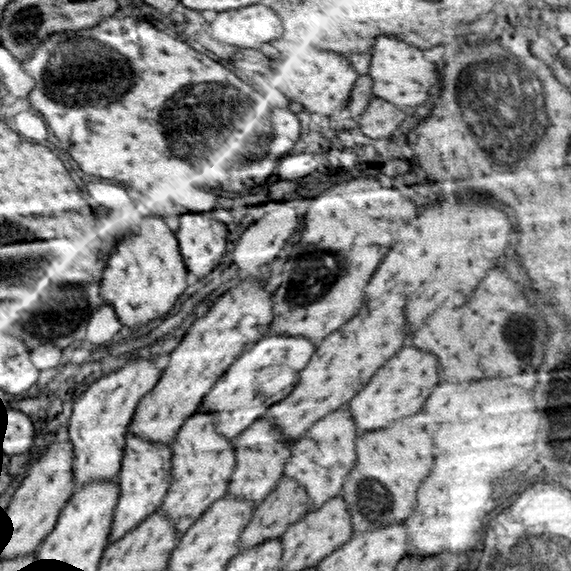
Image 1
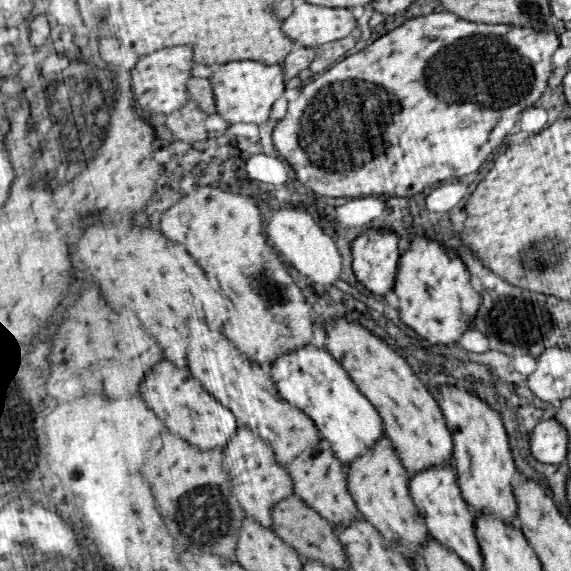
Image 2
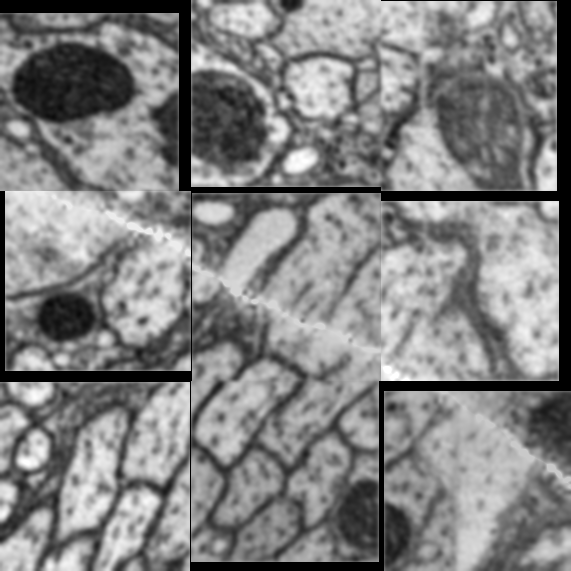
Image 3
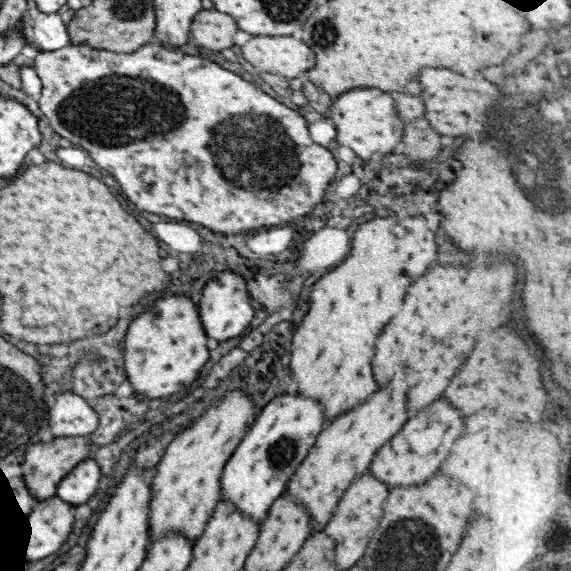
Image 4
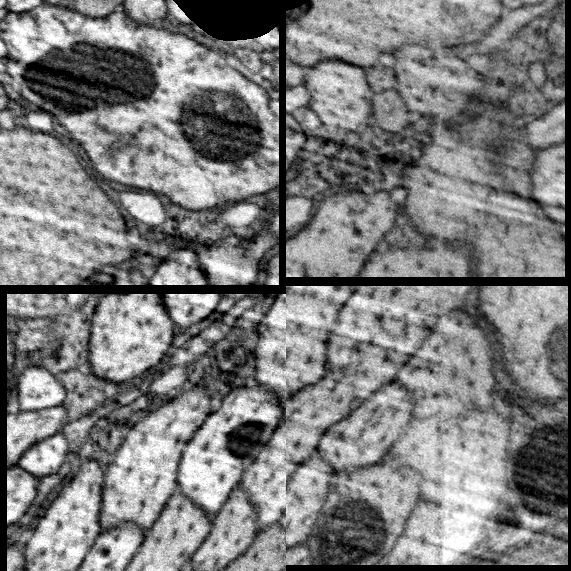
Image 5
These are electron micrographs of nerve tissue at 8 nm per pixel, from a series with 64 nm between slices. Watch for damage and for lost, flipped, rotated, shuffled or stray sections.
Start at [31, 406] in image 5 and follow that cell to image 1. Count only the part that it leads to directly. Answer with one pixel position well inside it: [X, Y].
[7, 362]

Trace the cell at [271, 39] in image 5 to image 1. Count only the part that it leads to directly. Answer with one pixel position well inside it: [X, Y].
[250, 27]

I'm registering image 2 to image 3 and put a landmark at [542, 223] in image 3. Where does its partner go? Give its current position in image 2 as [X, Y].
[7, 217]

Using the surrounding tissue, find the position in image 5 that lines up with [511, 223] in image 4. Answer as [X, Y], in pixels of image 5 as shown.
[472, 201]

